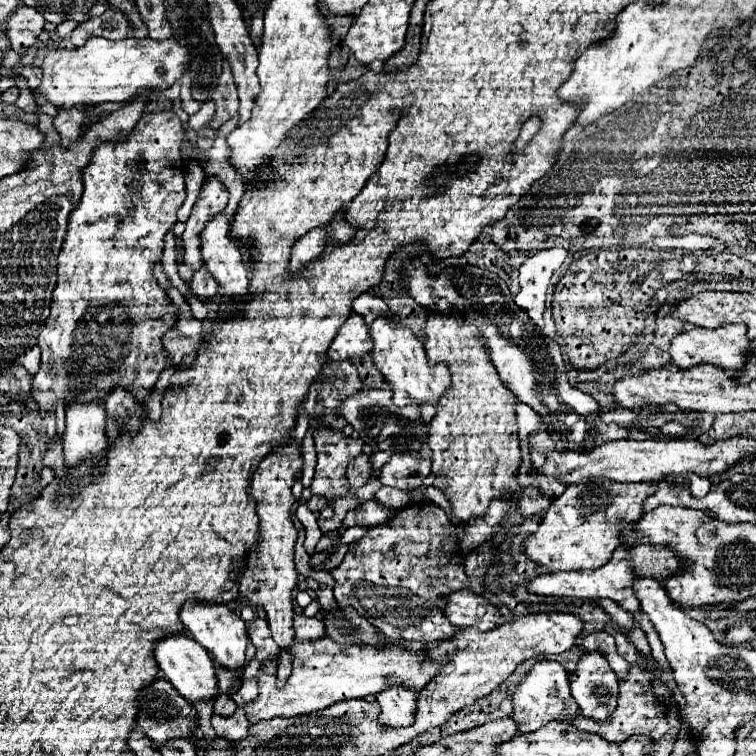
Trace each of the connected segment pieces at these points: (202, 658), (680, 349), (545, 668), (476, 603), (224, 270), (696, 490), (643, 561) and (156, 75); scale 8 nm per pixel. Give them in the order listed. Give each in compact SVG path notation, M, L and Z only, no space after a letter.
M186 631L172 633L172 635L166 635L166 637L158 639L154 643L154 659L156 659L162 675L190 703L210 699L210 697L218 695L218 685L216 685L218 679L216 679L216 673L214 673L214 661L210 657L210 653L202 645L198 645L198 641L194 641Z
M722 325L716 329L694 327L692 331L678 333L670 343L670 357L672 363L680 369L688 369L692 365L710 363L724 371L738 371L744 365L744 355L750 351L750 341L746 337L746 325Z
M538 659L532 665L532 669L522 677L522 681L516 685L512 693L512 707L512 719L516 721L522 733L536 731L548 721L562 721L564 717L572 717L578 713L578 705L570 695L570 675L558 661L548 659Z
M462 589L448 597L444 613L452 625L462 627L476 627L480 631L494 629L500 623L498 609L488 603L484 597Z
M224 213L216 215L200 235L202 257L222 293L230 299L248 295L248 271L242 265L240 251L228 237L228 221Z
M690 473L688 479L690 479L690 491L692 491L694 497L704 497L710 491L710 487L712 487L708 477L700 477L696 473Z
M624 545L616 547L614 553L612 553L612 559L598 567L598 569L582 569L582 571L570 571L570 573L546 573L546 575L538 575L534 577L532 581L526 583L526 589L528 593L536 593L536 595L552 595L552 597L562 597L562 595L568 595L568 597L578 597L578 599L596 599L596 597L608 597L612 601L616 601L618 605L622 605L622 609L626 609L628 613L632 613L640 627L646 631L646 637L648 637L648 643L651 648L652 657L655 661L664 669L664 675L662 675L662 681L669 687L672 687L674 691L674 701L678 703L680 710L682 711L685 706L685 699L680 693L676 681L674 679L671 667L666 659L664 653L664 647L660 641L659 635L654 629L654 625L644 617L644 613L640 611L640 603L632 591L632 577L634 575L640 575L640 577L654 577L654 579L664 579L668 577L672 571L678 569L678 559L674 559L674 555L666 549L666 547L652 547L652 545L636 545L634 549L626 551Z
M90 37L86 45L76 49L50 49L42 61L42 79L38 93L58 109L88 107L104 101L128 101L146 89L170 87L186 69L190 61L188 51L176 41L124 39L110 41L104 37Z

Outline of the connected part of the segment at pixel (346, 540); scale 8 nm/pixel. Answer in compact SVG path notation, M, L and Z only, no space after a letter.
M354 525L354 527L346 529L346 531L344 531L344 535L340 537L340 543L344 543L344 545L350 545L350 543L358 541L362 535L366 535L366 529L368 529L368 527L358 527L358 525Z

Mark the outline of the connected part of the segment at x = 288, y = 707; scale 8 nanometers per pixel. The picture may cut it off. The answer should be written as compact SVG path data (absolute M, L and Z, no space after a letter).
M260 617L250 621L248 635L252 635L256 659L260 661L260 671L256 677L258 695L254 701L244 705L246 719L250 723L320 711L342 699L362 699L368 693L374 695L386 685L406 685L412 689L422 689L434 677L434 673L438 673L438 663L424 663L422 651L408 651L402 645L382 649L368 645L340 645L336 641L330 641L330 637L320 637L316 641L294 641L290 645L292 675L288 677L286 685L278 689L276 675L264 673L266 661L280 659L280 647L276 647L270 635L268 621Z

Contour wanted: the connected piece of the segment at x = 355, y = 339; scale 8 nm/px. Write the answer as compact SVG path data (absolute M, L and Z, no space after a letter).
M352 313L346 319L346 323L338 329L326 355L334 361L340 361L340 359L362 357L370 353L370 349L372 349L372 339L368 333L368 325L366 321L362 321L362 317L358 317L358 313Z

